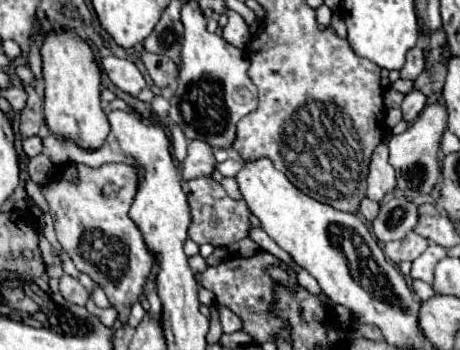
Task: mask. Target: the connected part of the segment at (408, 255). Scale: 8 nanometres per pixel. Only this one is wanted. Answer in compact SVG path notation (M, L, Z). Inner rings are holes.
M409 233L409 237L405 237L401 241L385 243L383 251L393 263L401 263L401 261L415 261L427 249L427 245L429 243L425 237L421 237L417 233Z

